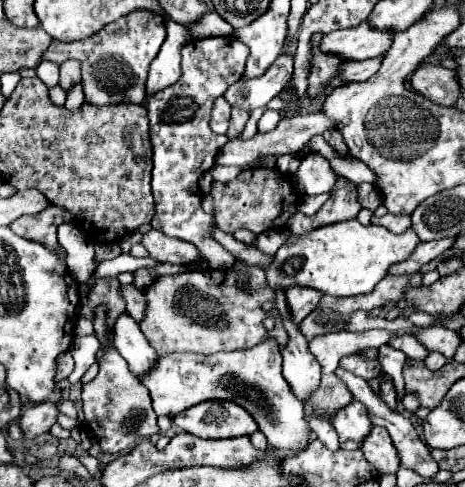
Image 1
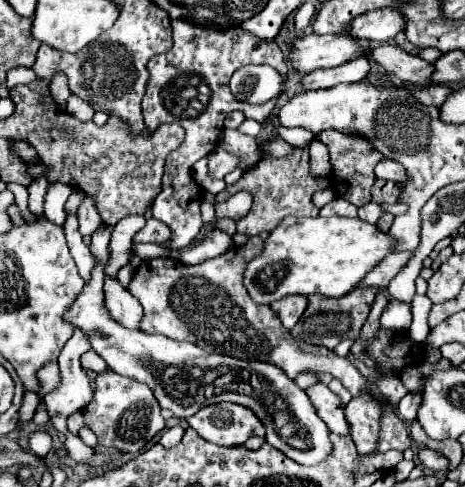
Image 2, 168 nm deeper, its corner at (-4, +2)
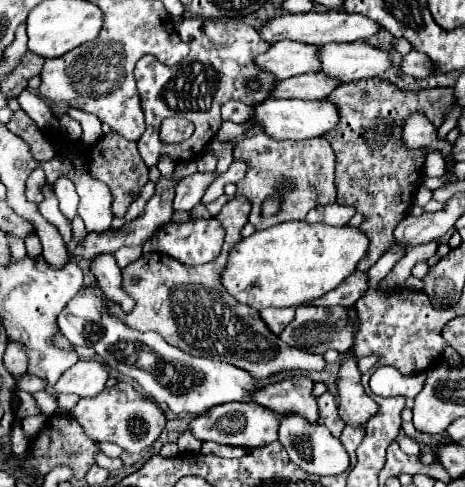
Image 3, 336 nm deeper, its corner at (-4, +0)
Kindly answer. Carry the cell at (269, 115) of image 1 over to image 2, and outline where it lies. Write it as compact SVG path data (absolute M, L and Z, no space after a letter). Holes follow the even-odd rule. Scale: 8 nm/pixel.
M175 19L171 21L173 25L173 49L165 55L153 55L147 63L147 71L149 71L149 81L147 81L147 93L143 97L143 117L145 117L145 125L149 131L155 131L157 125L161 123L179 123L185 127L185 143L169 153L167 161L165 161L165 173L163 173L163 189L157 195L155 203L153 203L153 217L161 219L163 223L169 225L171 229L171 239L167 241L167 249L181 249L185 247L191 237L195 237L199 233L199 229L203 227L203 219L201 219L201 211L199 211L199 203L201 203L201 189L193 183L193 163L197 163L199 159L207 157L219 143L219 137L223 133L223 119L227 117L227 113L241 109L247 113L247 117L259 121L259 123L267 123L267 117L271 115L271 111L275 109L279 97L267 101L265 105L245 105L243 101L237 101L229 89L229 79L231 75L243 67L243 65L251 65L251 63L267 63L273 65L275 69L279 69L279 73L283 73L283 89L285 91L285 81L287 81L287 65L283 61L283 53L277 47L275 41L265 41L249 31L245 31L241 25L231 25L227 29L219 29L215 25L197 25L191 19Z

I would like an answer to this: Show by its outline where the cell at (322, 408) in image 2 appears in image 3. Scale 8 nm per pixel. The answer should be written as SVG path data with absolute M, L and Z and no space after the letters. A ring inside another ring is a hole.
M289 377L263 387L255 401L275 413L297 413L307 421L319 419L317 397L313 397L313 381L309 377Z

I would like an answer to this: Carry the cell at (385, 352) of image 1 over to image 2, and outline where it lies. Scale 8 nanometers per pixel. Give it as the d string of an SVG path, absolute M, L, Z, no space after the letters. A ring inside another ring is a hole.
M407 393L398 403L398 413L406 420L414 420L417 417L417 411L421 405L422 395L418 397L414 393Z

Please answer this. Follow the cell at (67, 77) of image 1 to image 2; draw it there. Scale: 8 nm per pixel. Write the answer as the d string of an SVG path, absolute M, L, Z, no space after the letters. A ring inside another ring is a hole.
M69 97L69 103L67 103L67 113L69 115L73 115L73 117L77 117L79 121L91 121L91 117L93 117L93 109L85 103L85 101L81 101L81 99L77 99L77 97Z

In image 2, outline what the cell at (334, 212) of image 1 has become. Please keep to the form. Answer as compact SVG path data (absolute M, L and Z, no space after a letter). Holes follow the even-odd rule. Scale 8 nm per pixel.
M335 197L331 203L327 203L321 209L323 217L331 217L331 215L339 215L339 217L357 217L357 207L349 201L345 201L343 197Z

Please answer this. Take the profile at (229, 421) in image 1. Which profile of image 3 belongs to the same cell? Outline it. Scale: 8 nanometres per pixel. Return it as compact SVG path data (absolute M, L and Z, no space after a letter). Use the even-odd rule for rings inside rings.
M223 403L211 407L207 413L195 417L189 423L189 429L199 441L215 441L221 445L239 445L239 447L261 447L277 441L279 419L273 411L259 407L257 403Z

